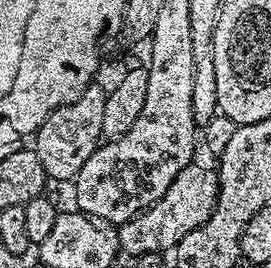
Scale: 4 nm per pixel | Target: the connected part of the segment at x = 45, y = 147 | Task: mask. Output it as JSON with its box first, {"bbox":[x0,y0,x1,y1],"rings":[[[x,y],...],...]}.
{"bbox":[32,81,107,181],"rings":[[[94,81],[80,94],[76,101],[64,104],[44,120],[33,136],[32,149],[36,157],[40,157],[40,165],[44,165],[47,180],[66,179],[73,181],[80,173],[84,161],[92,157],[92,153],[103,142],[104,101],[107,88]]]}

